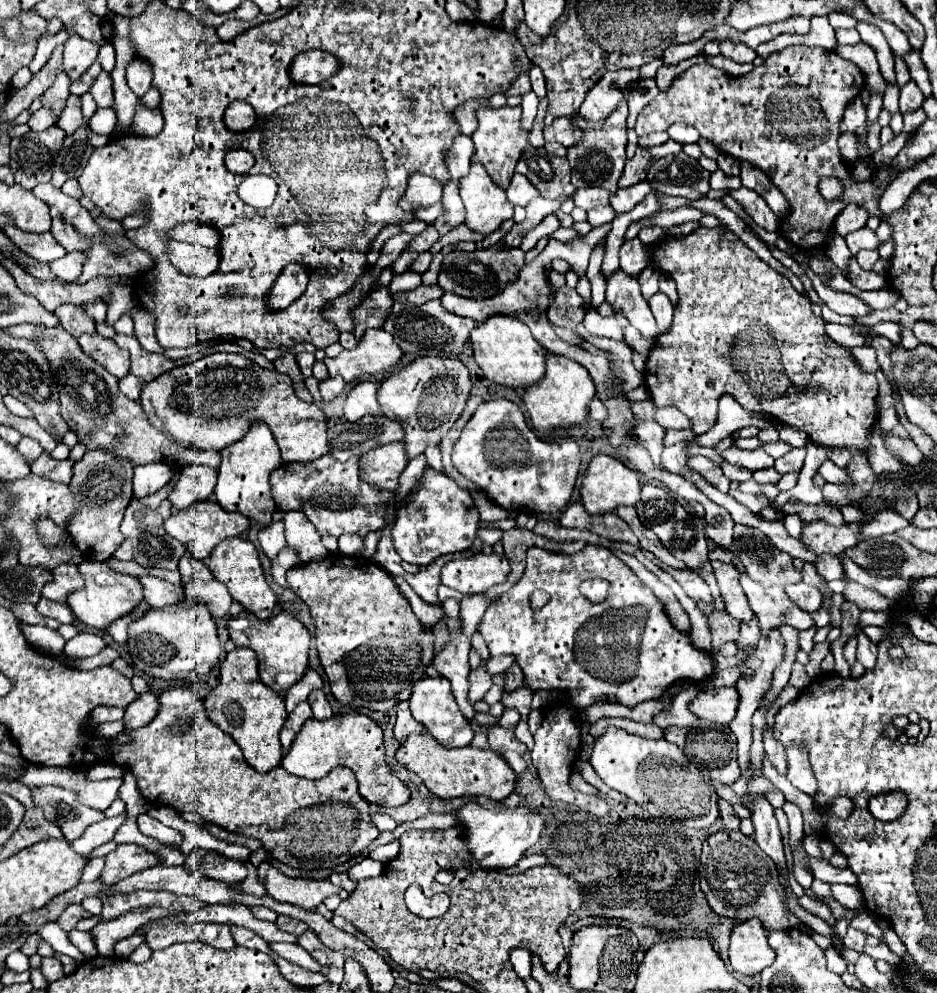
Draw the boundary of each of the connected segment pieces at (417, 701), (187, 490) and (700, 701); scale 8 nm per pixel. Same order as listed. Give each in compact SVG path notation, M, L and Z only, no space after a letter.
M422 678L414 684L412 688L412 696L408 700L410 704L410 712L416 720L420 720L420 724L444 746L444 748L462 748L462 746L468 746L474 738L474 728L472 724L464 718L464 714L460 712L454 696L452 696L452 690L450 690L450 684L448 680L444 678Z
M192 464L180 472L180 480L176 482L172 494L168 500L172 502L174 510L186 510L194 502L208 500L210 494L214 492L216 486L216 476L218 472L214 468L202 466L202 464Z
M716 688L700 692L690 704L690 710L704 720L716 724L730 724L736 716L736 708L740 702L740 694L736 688Z

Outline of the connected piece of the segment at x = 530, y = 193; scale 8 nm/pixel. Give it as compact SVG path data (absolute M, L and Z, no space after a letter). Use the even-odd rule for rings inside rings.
M514 174L512 176L512 182L508 186L508 200L514 204L514 206L526 206L532 198L536 198L536 188L530 184L528 178L524 178L522 174Z

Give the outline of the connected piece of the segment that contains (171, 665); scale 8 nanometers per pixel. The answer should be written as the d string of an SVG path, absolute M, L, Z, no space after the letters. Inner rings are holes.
M172 604L160 610L148 610L130 628L128 652L138 670L162 680L186 680L206 676L220 660L220 642L216 622L206 604Z

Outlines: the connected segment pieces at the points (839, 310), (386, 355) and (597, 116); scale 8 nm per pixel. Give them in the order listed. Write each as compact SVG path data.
M800 264L800 268L804 270L804 274L812 280L812 286L814 286L814 290L818 292L818 296L820 296L820 300L830 308L830 310L834 310L836 314L850 314L850 316L866 316L866 314L870 314L872 310L868 310L868 306L860 300L860 298L856 298L854 294L848 294L848 292L838 292L838 290L834 290L834 288L830 288L830 286L824 286L822 284L822 280L810 270L810 266L808 264Z
M378 328L368 330L366 338L354 350L342 350L336 358L324 358L330 376L342 376L348 384L360 382L368 376L388 372L402 360L402 350L394 338Z
M638 68L606 72L582 102L580 116L588 120L602 120L610 116L610 112L624 98L624 92L628 92L634 80L638 80Z

